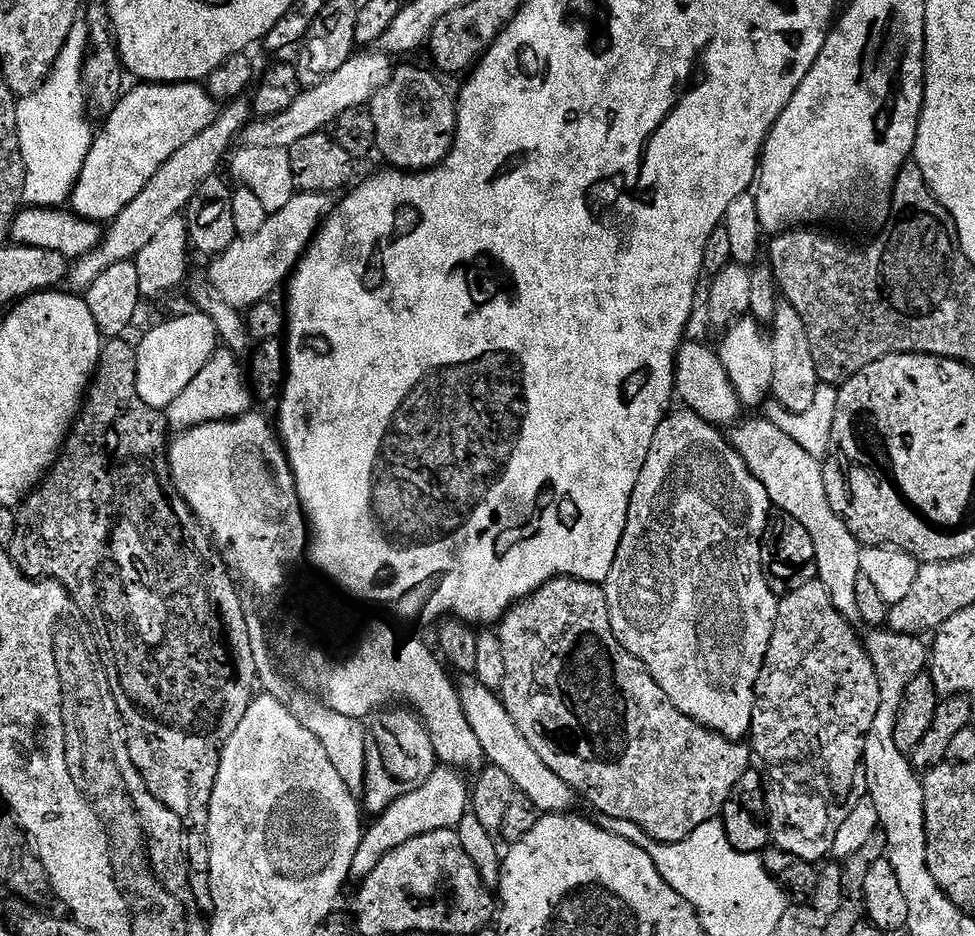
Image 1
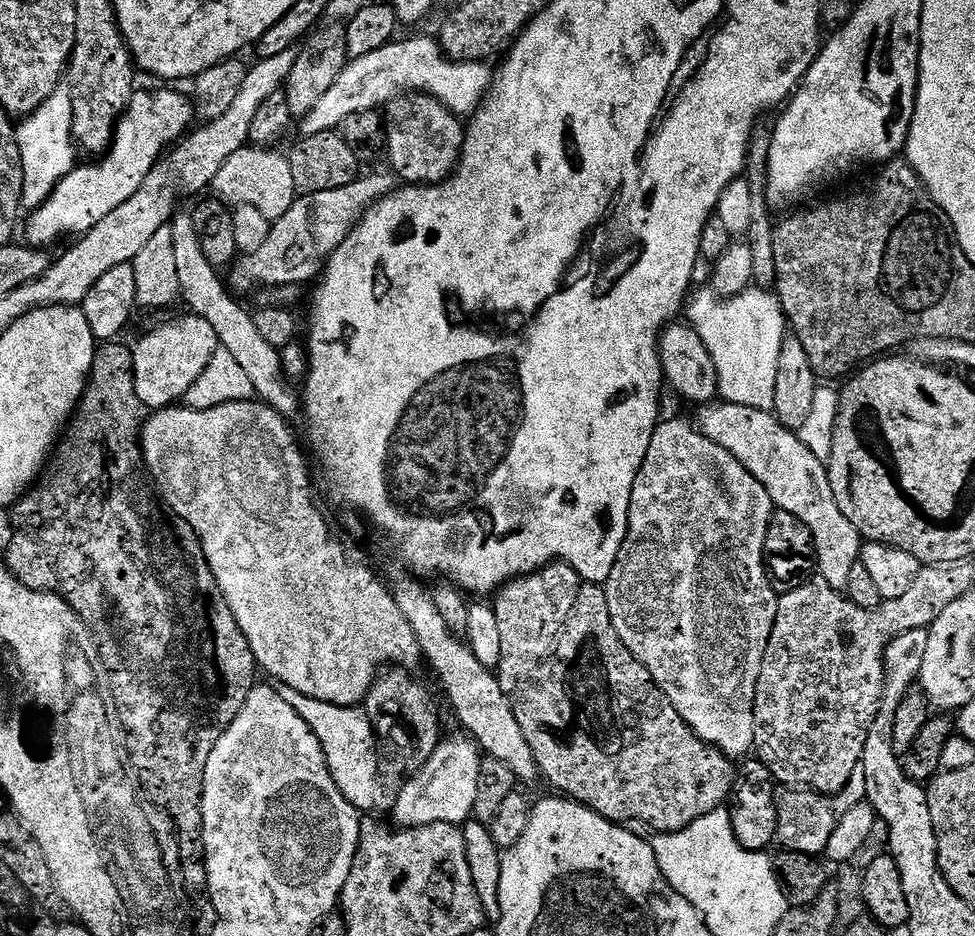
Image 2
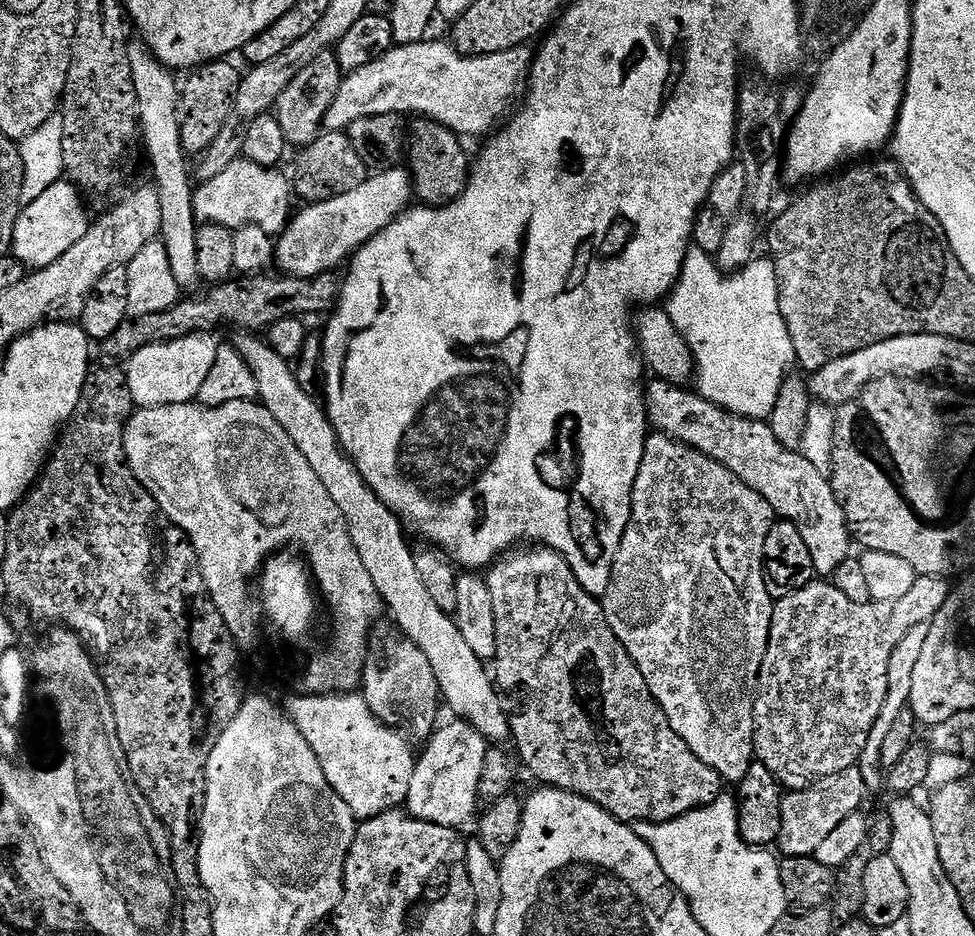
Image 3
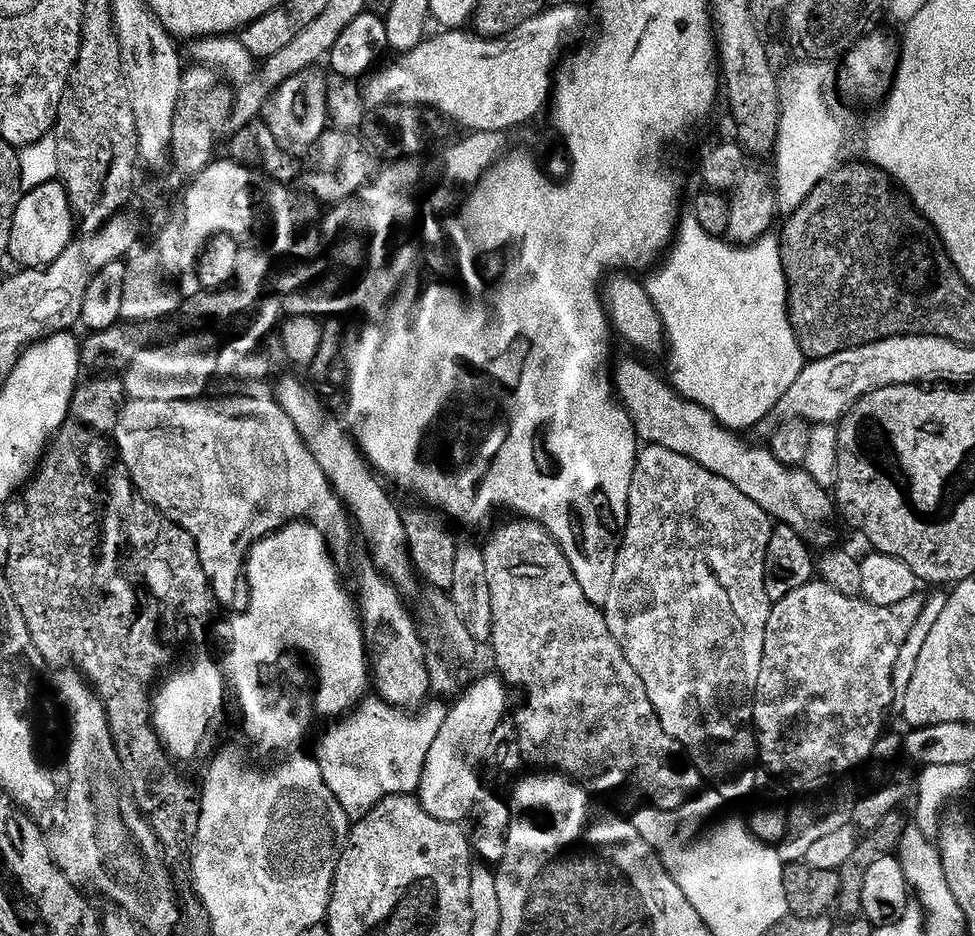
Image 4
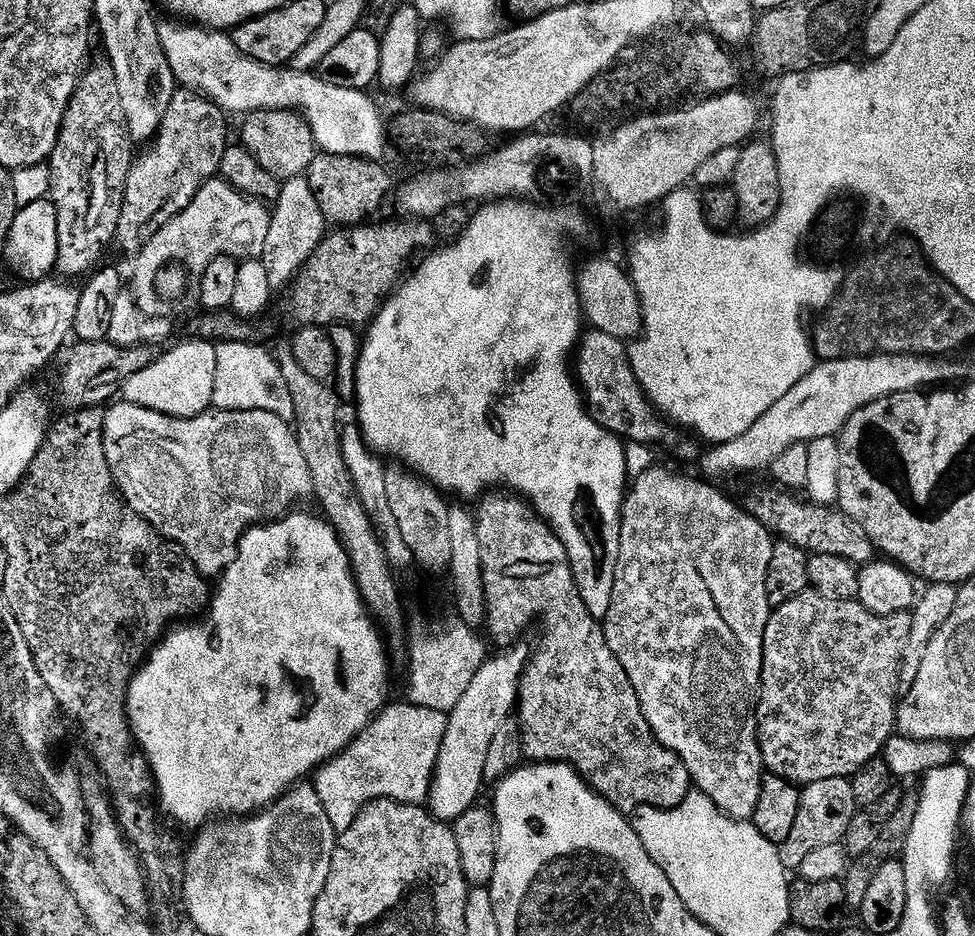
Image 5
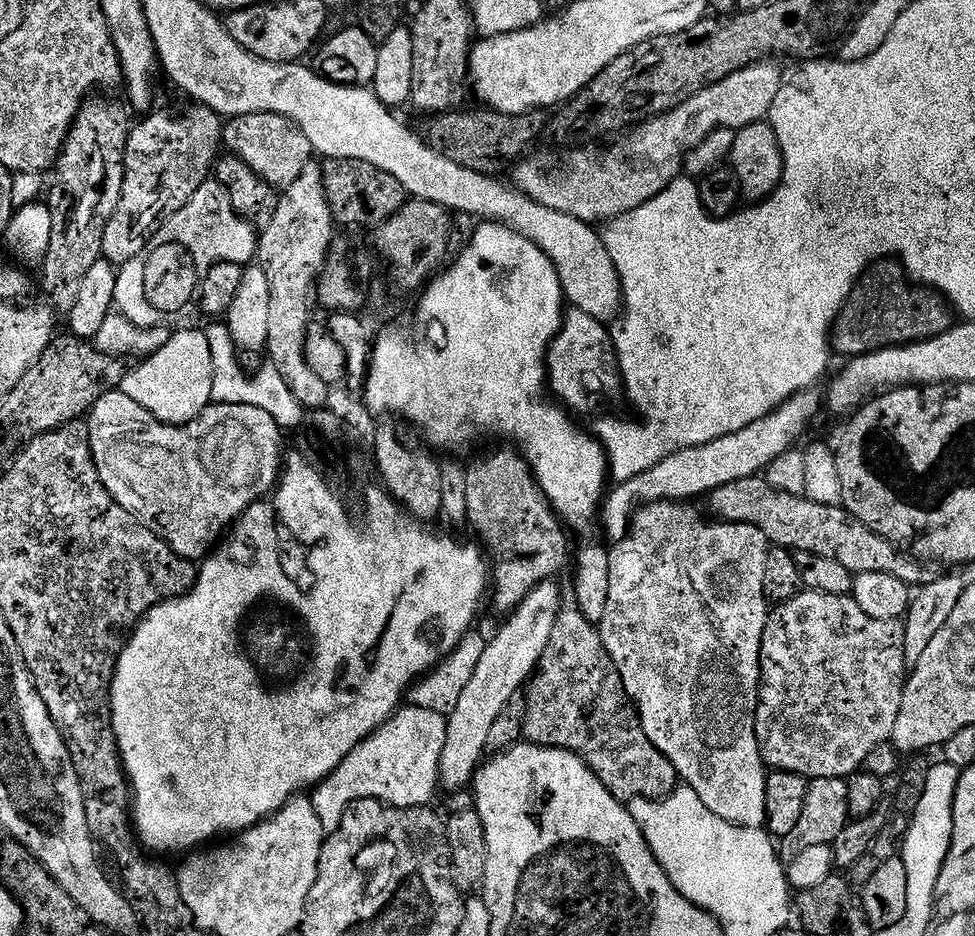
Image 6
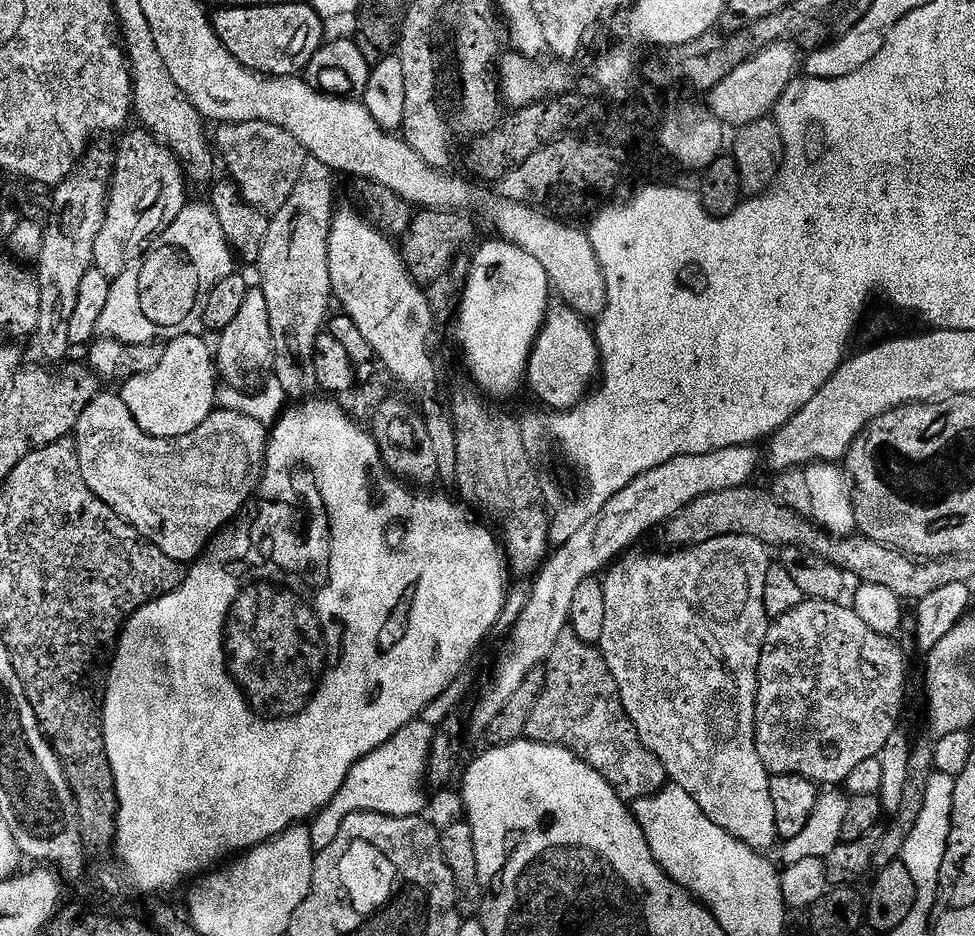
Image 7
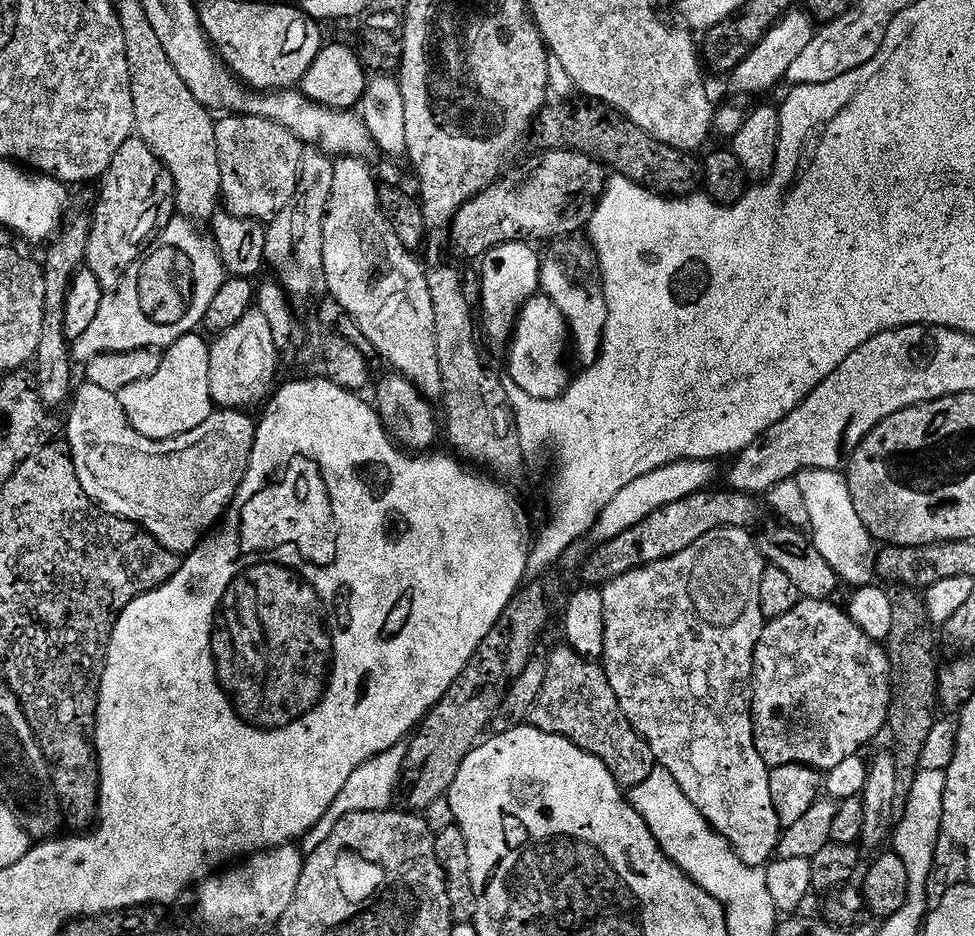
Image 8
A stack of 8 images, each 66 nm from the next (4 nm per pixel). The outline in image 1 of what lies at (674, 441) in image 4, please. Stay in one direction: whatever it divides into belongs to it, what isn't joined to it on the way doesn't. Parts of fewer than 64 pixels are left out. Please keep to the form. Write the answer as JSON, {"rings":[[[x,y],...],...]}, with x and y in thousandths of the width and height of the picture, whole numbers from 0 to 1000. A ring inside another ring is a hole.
{"rings":[[[787,447],[760,448],[750,462],[751,479],[763,490],[773,511],[777,511],[782,519],[786,519],[786,528],[790,528],[793,540],[799,546],[810,549],[810,553],[818,553],[818,558],[827,562],[827,571],[835,575],[837,613],[847,626],[856,650],[869,662],[881,663],[878,620],[882,613],[884,583],[866,556],[851,541],[842,493],[827,485],[827,481],[823,481],[823,476],[818,476],[814,468],[798,459],[798,455],[794,455]]]}

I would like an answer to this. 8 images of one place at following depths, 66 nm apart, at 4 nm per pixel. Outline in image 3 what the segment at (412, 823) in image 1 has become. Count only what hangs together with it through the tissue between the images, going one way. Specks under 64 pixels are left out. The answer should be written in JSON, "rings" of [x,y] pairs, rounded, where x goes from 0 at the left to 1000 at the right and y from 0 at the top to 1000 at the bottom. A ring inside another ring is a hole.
{"rings":[[[471,767],[463,770],[465,774],[448,777],[442,791],[434,796],[435,804],[431,803],[424,834],[421,835],[421,844],[416,856],[418,871],[426,872],[428,876],[445,878],[449,882],[457,882],[469,887],[475,886],[475,880],[480,880],[489,871],[488,859],[492,855],[490,848],[490,831],[494,831],[494,814],[498,810],[503,798],[502,792],[479,769]]]}

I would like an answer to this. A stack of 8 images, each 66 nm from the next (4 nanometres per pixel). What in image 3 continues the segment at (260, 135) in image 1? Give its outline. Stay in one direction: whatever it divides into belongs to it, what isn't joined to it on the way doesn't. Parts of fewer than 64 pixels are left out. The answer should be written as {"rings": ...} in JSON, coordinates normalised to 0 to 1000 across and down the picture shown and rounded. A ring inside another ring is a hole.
{"rings":[[[436,41],[427,47],[404,49],[394,60],[371,71],[366,77],[356,78],[352,82],[346,104],[343,105],[342,111],[332,124],[331,136],[337,141],[353,141],[359,135],[359,130],[363,130],[367,126],[395,124],[401,120],[411,122],[431,120],[427,122],[455,132],[461,139],[476,147],[492,144],[495,146],[497,143],[504,142],[522,123],[529,97],[532,94],[534,97],[535,91],[541,87],[548,59],[547,52],[542,49],[532,49],[518,56],[475,60],[458,42],[443,42]]]}

